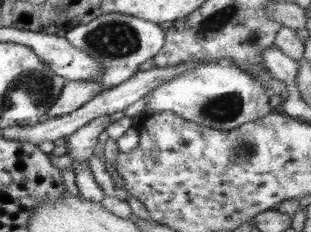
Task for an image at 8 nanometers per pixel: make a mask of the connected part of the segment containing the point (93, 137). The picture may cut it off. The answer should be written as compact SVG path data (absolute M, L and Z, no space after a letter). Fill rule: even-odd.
M108 115L99 116L68 136L66 141L70 144L70 158L74 161L82 161L89 166L89 158L94 155L98 135L104 132L110 123Z

